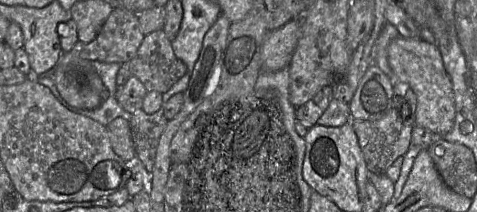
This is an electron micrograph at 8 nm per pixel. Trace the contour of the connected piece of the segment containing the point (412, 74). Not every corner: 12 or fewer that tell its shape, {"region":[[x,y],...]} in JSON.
{"region":[[398,36],[393,81],[416,94],[416,126],[439,137],[455,124],[454,94],[437,45]]}

